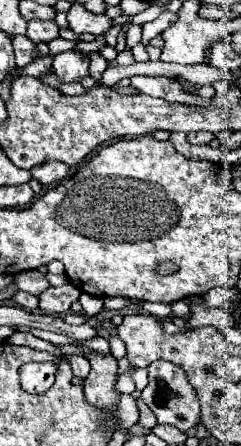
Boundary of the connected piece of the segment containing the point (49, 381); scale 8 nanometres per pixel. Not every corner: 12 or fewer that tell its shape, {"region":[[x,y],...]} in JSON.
{"region":[[27,363],[20,383],[29,393],[45,393],[55,381],[53,363]]}

